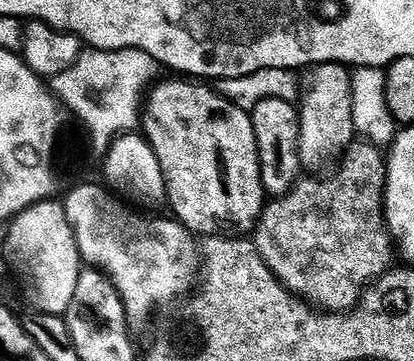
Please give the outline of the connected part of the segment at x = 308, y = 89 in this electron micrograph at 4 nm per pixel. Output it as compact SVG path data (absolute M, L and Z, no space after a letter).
M324 63L310 68L304 75L297 105L300 117L300 161L302 168L317 173L329 161L336 162L355 141L352 72L344 64Z

